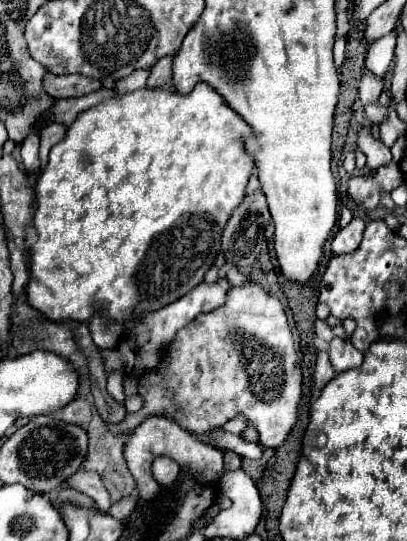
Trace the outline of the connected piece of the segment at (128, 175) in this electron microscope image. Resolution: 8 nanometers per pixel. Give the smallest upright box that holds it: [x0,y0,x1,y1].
[26,83,256,323]

